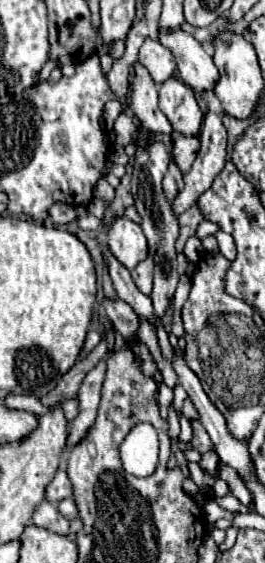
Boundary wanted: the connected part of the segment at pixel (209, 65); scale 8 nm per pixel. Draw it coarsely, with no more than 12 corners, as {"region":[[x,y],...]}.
{"region":[[161,29],[159,43],[177,59],[183,83],[215,87],[217,67],[183,29]]}

